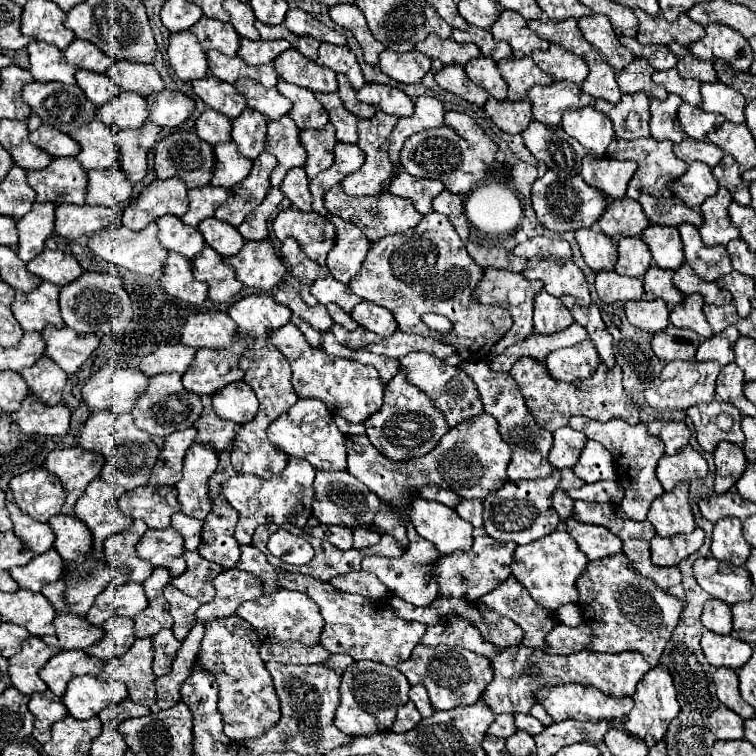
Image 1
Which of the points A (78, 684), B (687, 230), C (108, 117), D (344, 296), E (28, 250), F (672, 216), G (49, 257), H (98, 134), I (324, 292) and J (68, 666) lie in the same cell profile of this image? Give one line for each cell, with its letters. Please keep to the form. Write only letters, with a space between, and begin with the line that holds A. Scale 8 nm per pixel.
A
B
C
D I
E
F
G
H
J

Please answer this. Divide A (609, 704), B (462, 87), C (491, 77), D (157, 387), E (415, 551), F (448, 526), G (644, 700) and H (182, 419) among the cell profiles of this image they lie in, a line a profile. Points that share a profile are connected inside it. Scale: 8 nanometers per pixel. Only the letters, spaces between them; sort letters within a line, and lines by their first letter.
A
B
C
D H
E
F
G

